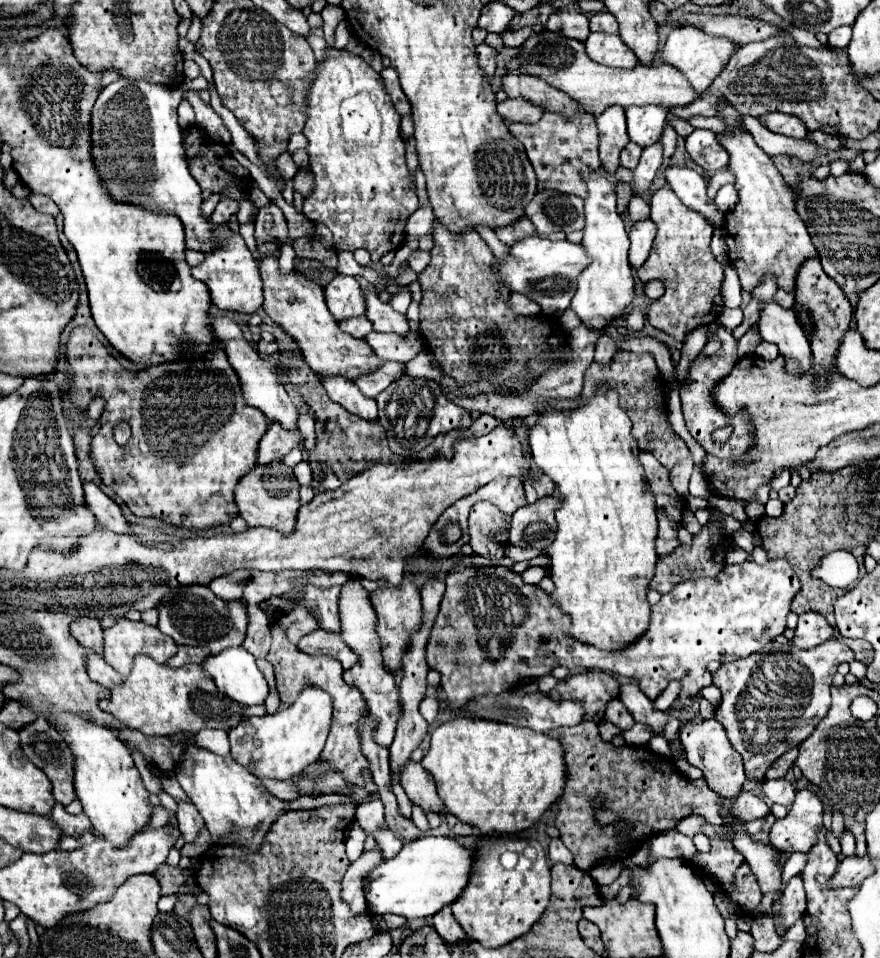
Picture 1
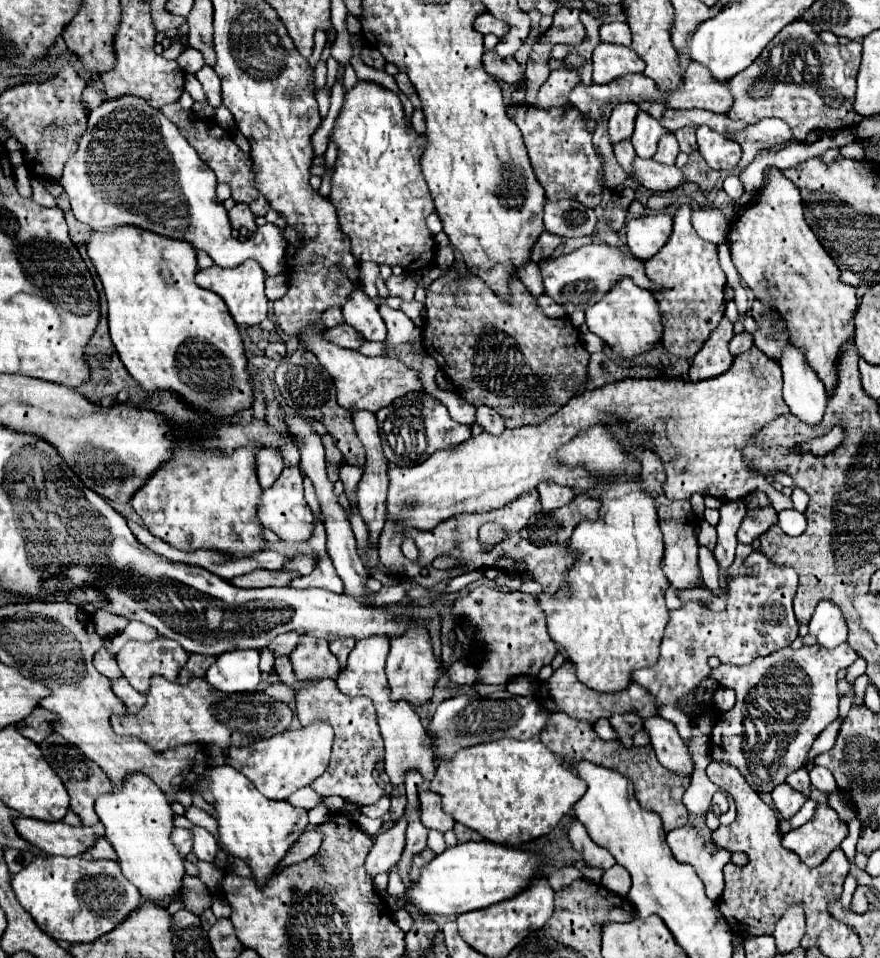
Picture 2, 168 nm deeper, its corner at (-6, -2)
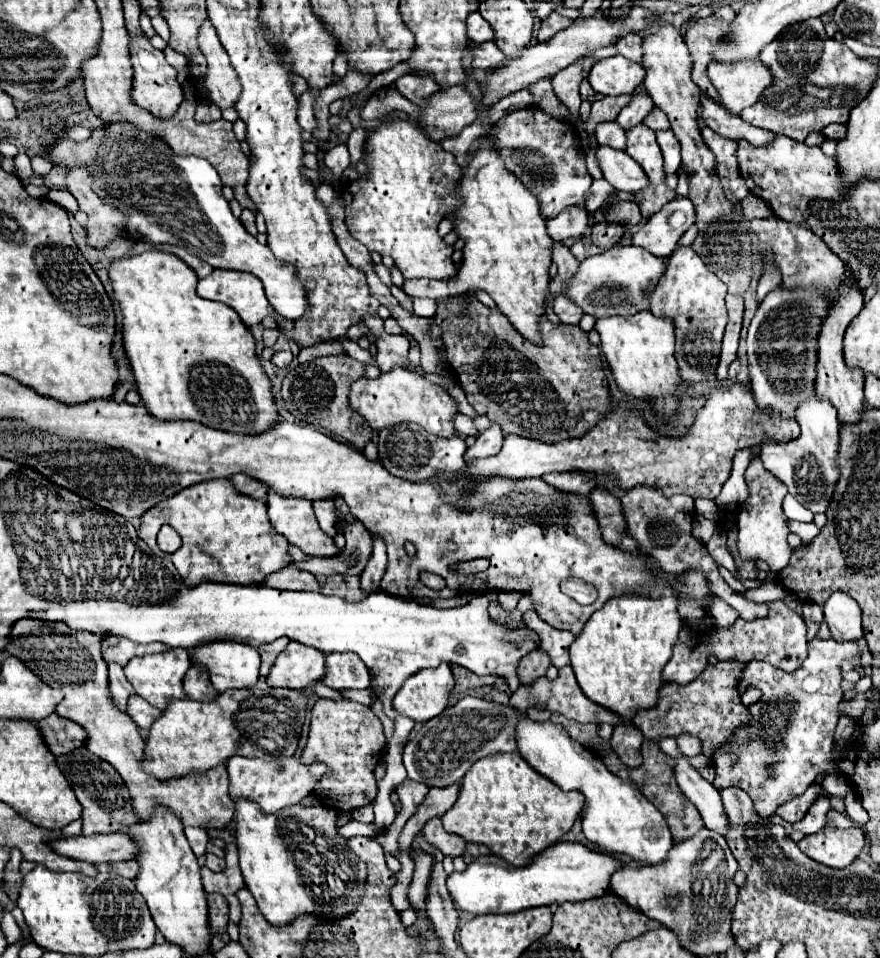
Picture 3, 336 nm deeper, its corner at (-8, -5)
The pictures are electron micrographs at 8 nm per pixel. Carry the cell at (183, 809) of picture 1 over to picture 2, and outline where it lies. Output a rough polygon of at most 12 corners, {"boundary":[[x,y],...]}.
{"boundary":[[194,826],[194,854],[214,862],[218,844],[214,836]]}

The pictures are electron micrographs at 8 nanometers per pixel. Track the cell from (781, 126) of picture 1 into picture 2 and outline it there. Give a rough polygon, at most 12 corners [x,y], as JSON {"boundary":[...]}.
{"boundary":[[778,118],[746,126],[734,138],[744,152],[744,170],[760,150],[792,142]]}

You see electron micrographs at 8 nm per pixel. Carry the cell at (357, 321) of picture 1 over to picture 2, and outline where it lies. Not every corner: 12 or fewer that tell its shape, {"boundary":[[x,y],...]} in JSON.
{"boundary":[[346,322],[328,328],[324,338],[328,342],[358,350],[362,340]]}

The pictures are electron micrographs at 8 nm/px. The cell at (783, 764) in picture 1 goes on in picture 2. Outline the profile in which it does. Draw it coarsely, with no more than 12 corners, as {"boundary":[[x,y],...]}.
{"boundary":[[806,768],[796,770],[786,782],[810,798],[810,784]]}

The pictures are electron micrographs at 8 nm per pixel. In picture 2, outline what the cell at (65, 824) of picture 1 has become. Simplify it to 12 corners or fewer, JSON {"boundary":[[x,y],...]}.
{"boundary":[[106,838],[98,844],[82,858],[116,860],[116,852]]}

